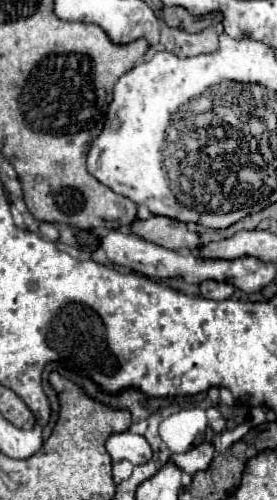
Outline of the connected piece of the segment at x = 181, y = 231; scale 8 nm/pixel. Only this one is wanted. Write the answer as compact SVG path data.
M152 215L146 221L136 219L132 223L132 233L142 237L144 241L150 241L150 243L156 243L160 247L174 249L174 251L186 249L186 247L196 249L202 245L200 237L196 233L190 233L184 223L170 219L170 217Z

